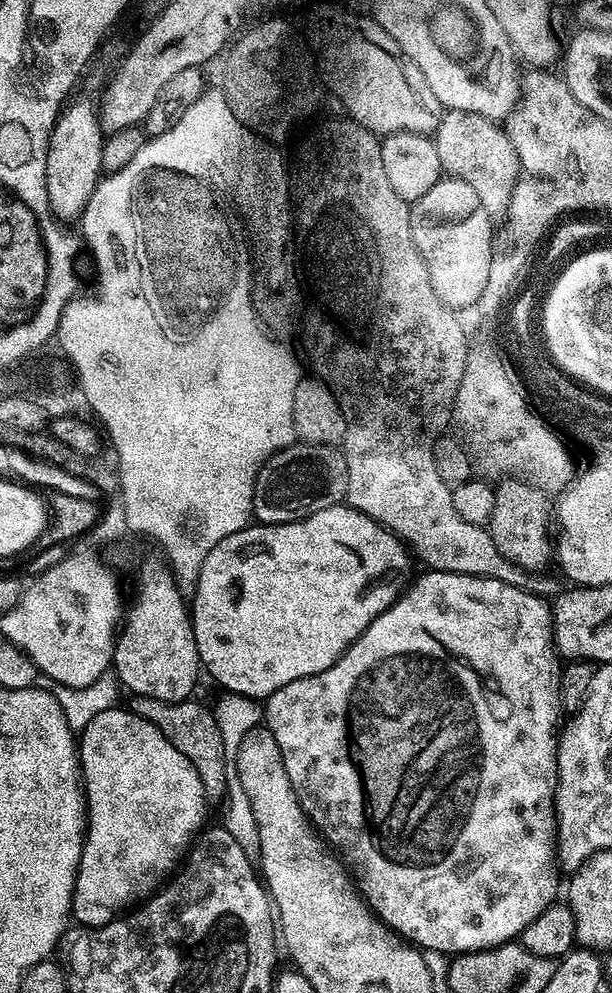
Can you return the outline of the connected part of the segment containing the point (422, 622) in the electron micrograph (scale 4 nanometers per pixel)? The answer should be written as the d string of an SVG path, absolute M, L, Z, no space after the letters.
M425 571L425 576L416 580L416 585L409 587L403 596L392 607L388 608L365 632L357 638L338 659L326 670L313 676L298 678L273 696L267 697L262 708L262 716L266 726L274 734L274 742L278 742L278 750L282 754L282 762L286 766L286 774L290 778L290 786L298 798L304 813L314 825L315 831L333 849L340 848L339 855L343 863L350 869L354 877L355 887L364 898L365 904L396 933L397 936L432 952L452 952L463 954L466 952L481 952L487 948L496 948L499 944L515 941L520 933L526 930L540 914L557 899L556 891L561 891L562 868L558 863L558 825L556 822L556 746L558 743L558 729L561 727L562 709L560 707L560 673L562 660L556 651L554 629L552 626L553 609L544 600L539 600L532 592L523 592L523 587L507 584L504 580L491 580L489 576L463 576L453 572Z

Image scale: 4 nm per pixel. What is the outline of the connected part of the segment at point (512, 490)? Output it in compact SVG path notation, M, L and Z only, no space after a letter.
M508 478L496 488L494 514L490 521L492 541L504 561L525 573L540 572L554 560L554 520L548 517L548 500L545 493L523 480Z

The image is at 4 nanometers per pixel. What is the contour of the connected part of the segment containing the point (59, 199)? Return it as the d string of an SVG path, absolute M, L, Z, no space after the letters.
M84 104L65 107L51 125L44 148L44 194L46 204L60 220L79 221L86 202L101 179L102 133L97 115Z

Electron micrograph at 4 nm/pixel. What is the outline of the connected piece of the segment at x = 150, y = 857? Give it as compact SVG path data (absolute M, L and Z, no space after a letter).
M117 706L102 710L102 714L87 724L78 736L86 831L76 875L76 893L72 895L71 919L85 928L101 928L137 902L153 895L173 875L194 837L205 827L206 797L202 778L198 770L190 766L190 758L186 758L186 754L178 754L158 726L124 708Z

